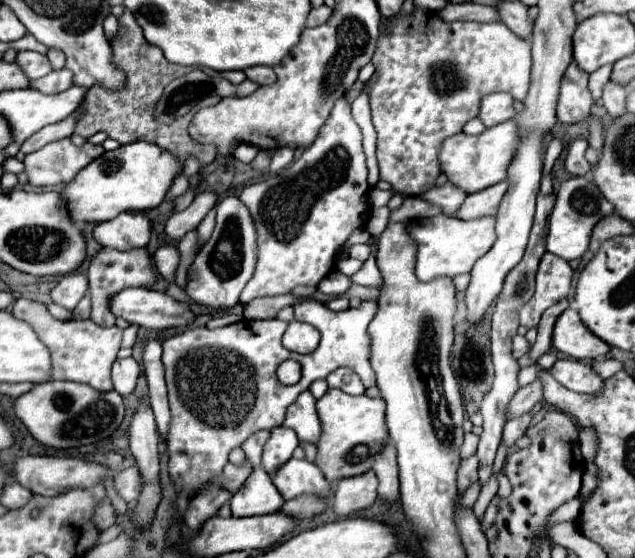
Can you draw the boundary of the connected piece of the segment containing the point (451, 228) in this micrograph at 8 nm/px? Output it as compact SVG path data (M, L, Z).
M435 216L435 218L423 218L415 224L409 224L409 232L417 242L417 268L415 274L419 280L429 282L437 276L457 276L471 272L473 264L489 252L493 246L497 234L495 234L495 218L475 218L475 220L461 220L461 218L449 218L449 216Z

